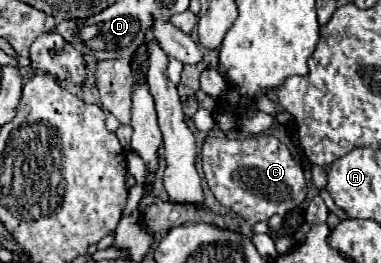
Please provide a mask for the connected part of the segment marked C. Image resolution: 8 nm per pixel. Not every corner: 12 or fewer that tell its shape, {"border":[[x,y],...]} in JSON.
{"border":[[208,136],[216,200],[248,224],[306,198],[302,166],[274,136]]}

